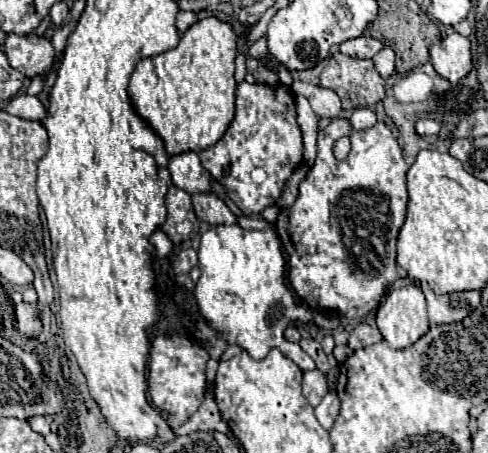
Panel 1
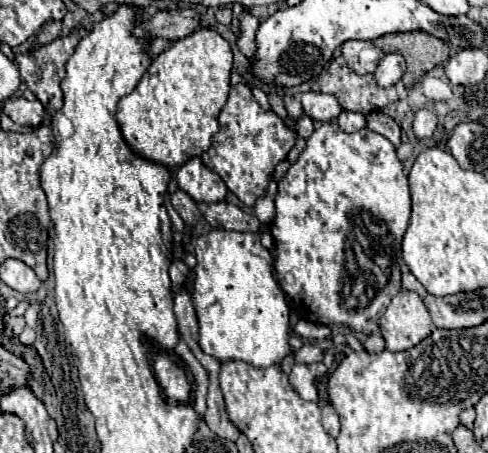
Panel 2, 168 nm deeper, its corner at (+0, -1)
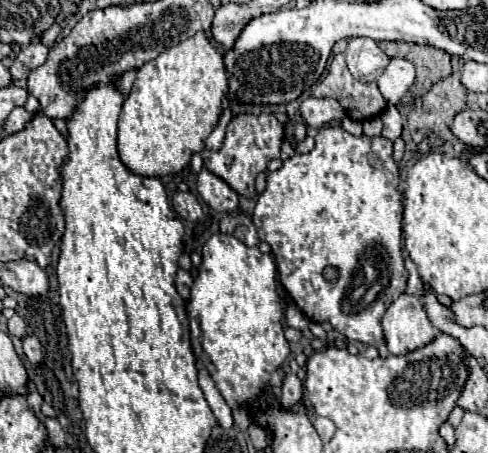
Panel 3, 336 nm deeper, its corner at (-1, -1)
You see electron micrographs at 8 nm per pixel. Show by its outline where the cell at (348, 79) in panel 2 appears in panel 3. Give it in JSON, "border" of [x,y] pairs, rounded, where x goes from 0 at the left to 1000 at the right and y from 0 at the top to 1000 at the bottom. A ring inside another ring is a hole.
{"border":[[[701,117],[684,121],[660,179],[639,188],[639,210],[693,219],[709,254],[734,272],[766,263],[791,241],[791,223],[775,201],[775,188],[730,179],[713,157]]]}

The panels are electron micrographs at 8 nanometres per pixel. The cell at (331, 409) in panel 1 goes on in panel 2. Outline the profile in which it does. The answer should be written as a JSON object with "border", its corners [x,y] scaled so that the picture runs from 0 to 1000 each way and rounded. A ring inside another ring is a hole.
{"border":[[[670,890],[670,894],[658,903],[658,921],[662,921],[658,934],[662,934],[666,951],[670,951],[678,965],[691,965],[691,960],[695,960],[695,916],[691,916],[686,898]]]}

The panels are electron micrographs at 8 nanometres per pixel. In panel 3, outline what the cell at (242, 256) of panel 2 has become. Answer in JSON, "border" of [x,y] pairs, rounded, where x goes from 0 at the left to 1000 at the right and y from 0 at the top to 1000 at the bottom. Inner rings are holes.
{"border":[[[434,519],[414,550],[414,585],[406,611],[389,638],[389,660],[381,669],[389,700],[389,748],[393,775],[426,815],[434,841],[443,845],[451,872],[471,903],[504,898],[512,885],[529,881],[553,841],[553,828],[590,792],[594,766],[582,748],[578,726],[578,669],[566,642],[566,581],[557,563],[533,558],[529,545],[504,545],[492,528],[475,519]]]}

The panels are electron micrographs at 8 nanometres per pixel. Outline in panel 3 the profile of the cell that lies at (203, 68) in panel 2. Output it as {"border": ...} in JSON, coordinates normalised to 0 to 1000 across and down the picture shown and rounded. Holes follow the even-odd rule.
{"border":[[[406,68],[381,91],[340,108],[328,126],[295,139],[275,174],[270,201],[250,232],[250,249],[242,263],[242,342],[246,355],[279,386],[299,391],[340,391],[369,382],[398,338],[418,329],[422,302],[439,289],[451,263],[451,232],[467,201],[467,170],[455,139],[455,121],[430,95],[430,86]]]}

